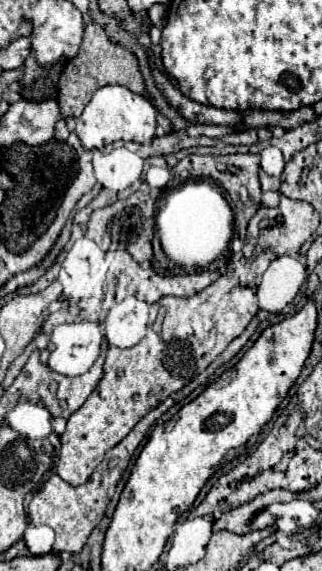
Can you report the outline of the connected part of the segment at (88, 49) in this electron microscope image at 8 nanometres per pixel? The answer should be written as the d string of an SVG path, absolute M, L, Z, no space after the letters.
M87 25L77 57L67 63L67 67L61 75L61 81L59 81L59 99L57 101L61 107L61 115L63 117L69 117L69 115L79 117L83 113L85 105L89 103L91 95L99 87L105 87L105 85L123 85L123 87L129 87L131 91L147 97L143 77L137 69L137 59L121 45L111 43L99 25Z

